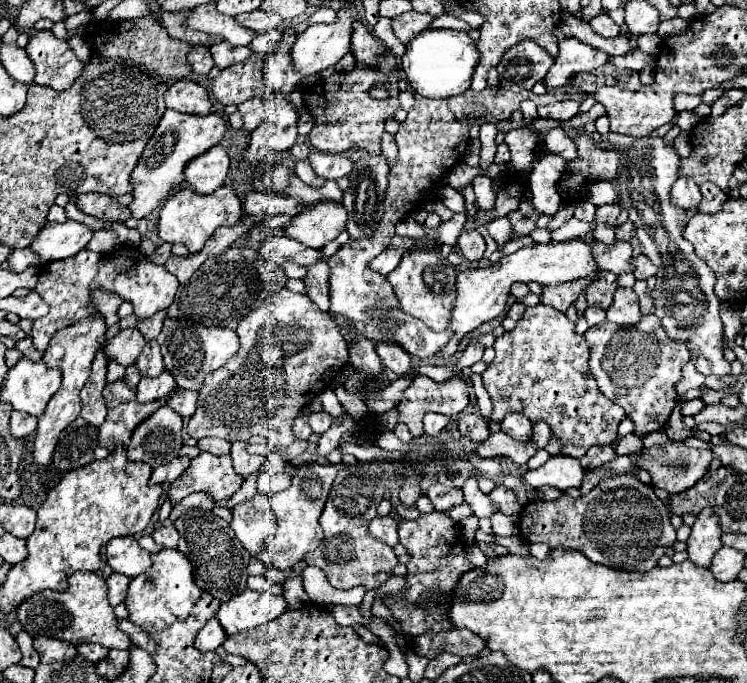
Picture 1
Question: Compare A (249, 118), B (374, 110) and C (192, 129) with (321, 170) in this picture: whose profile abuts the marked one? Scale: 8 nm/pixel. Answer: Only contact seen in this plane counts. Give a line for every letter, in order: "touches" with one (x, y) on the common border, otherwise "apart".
A: apart
B: touches (326, 152)
C: apart

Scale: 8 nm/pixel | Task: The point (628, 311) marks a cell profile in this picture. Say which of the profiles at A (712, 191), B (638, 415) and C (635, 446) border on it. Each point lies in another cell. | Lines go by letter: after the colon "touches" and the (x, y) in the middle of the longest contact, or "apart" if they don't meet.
A: apart
B: touches (624, 325)
C: apart

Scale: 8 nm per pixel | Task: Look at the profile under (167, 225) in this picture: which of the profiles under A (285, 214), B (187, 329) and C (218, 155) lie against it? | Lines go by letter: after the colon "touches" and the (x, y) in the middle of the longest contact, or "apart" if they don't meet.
A: touches (242, 206)
B: apart
C: touches (210, 192)

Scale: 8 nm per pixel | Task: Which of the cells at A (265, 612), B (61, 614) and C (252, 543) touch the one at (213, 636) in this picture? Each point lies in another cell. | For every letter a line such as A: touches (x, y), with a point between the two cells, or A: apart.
A: touches (221, 625)
B: apart
C: apart

